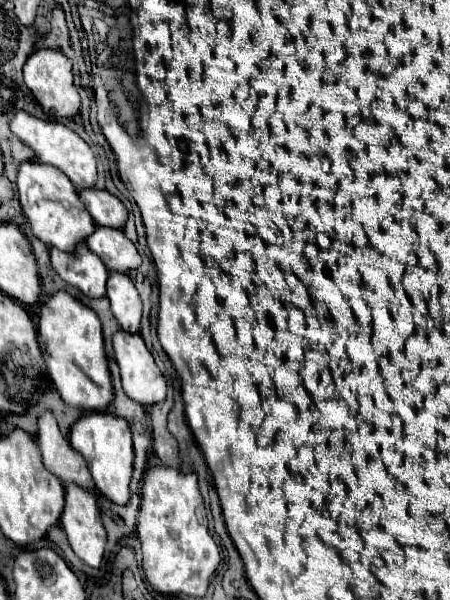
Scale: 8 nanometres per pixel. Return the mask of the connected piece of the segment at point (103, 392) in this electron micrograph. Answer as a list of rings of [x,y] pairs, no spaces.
[[[66,291],[50,295],[38,315],[38,345],[44,355],[50,379],[62,401],[78,409],[106,409],[112,401],[110,371],[104,353],[104,339],[98,315],[70,297]]]

